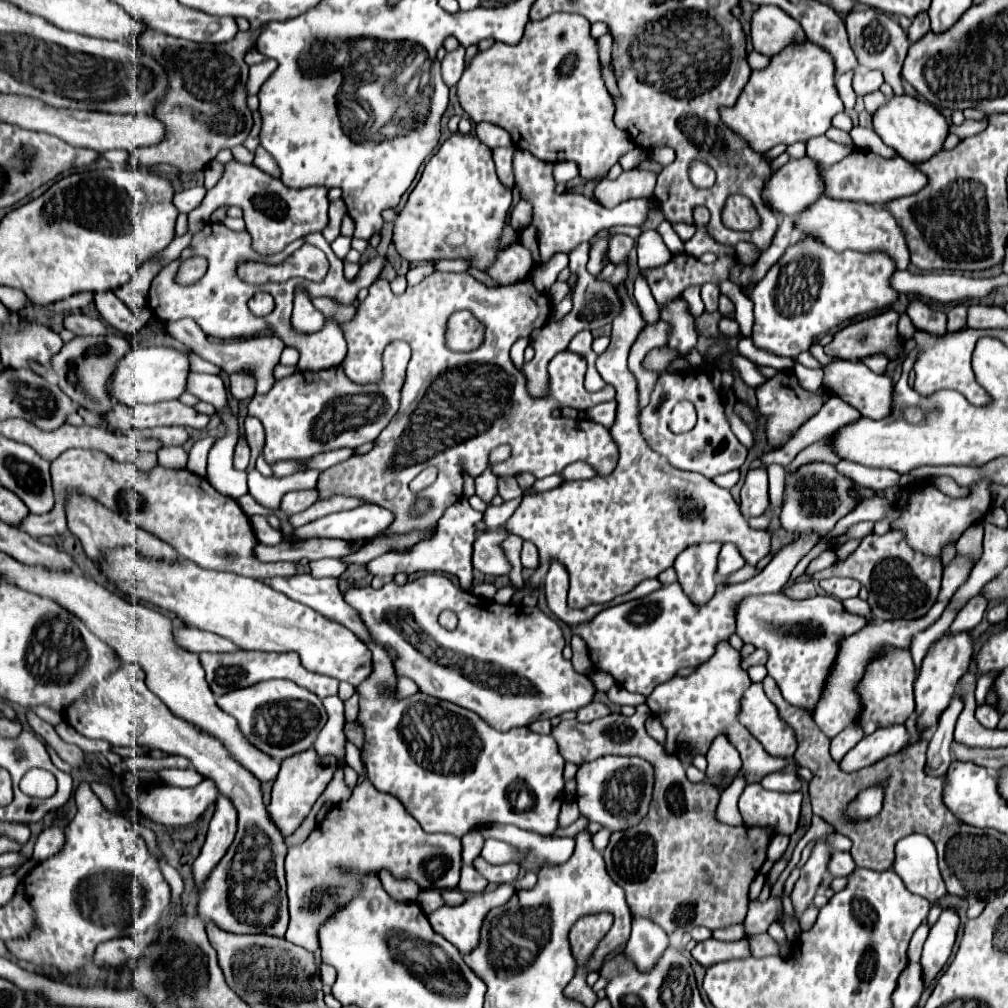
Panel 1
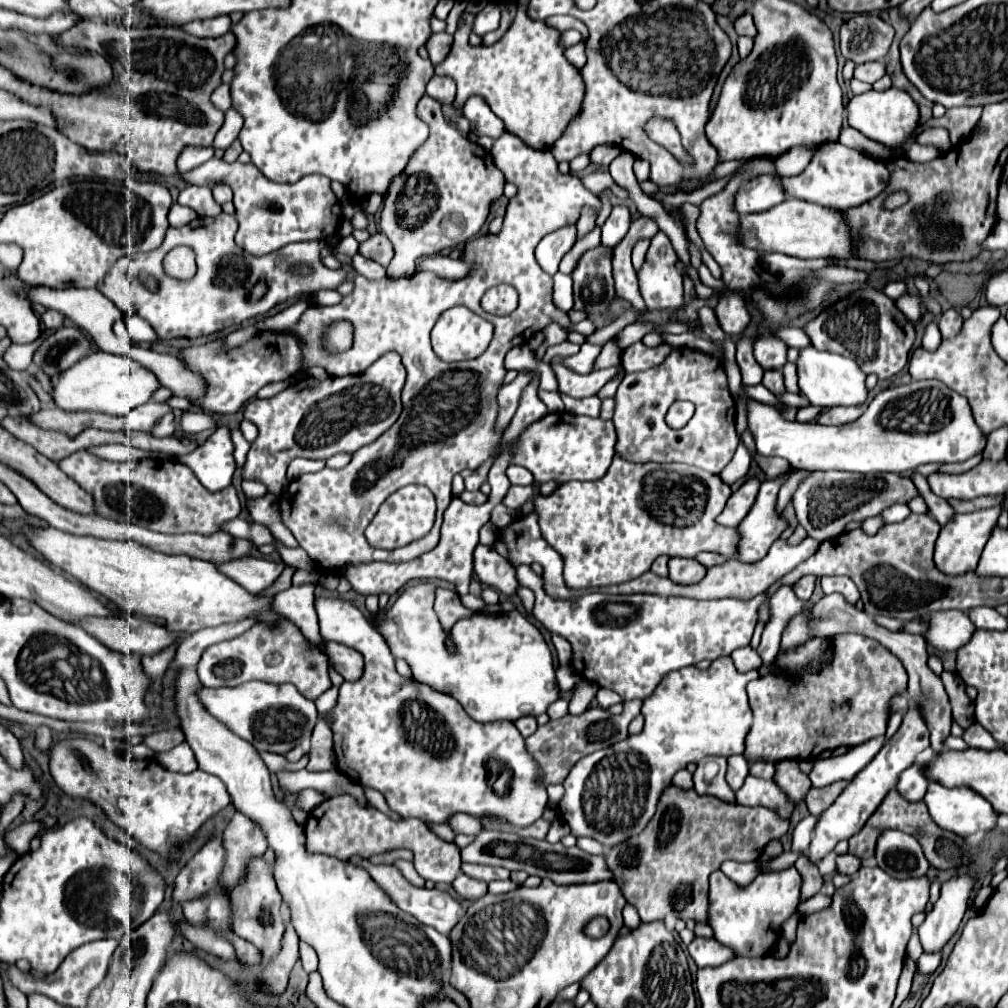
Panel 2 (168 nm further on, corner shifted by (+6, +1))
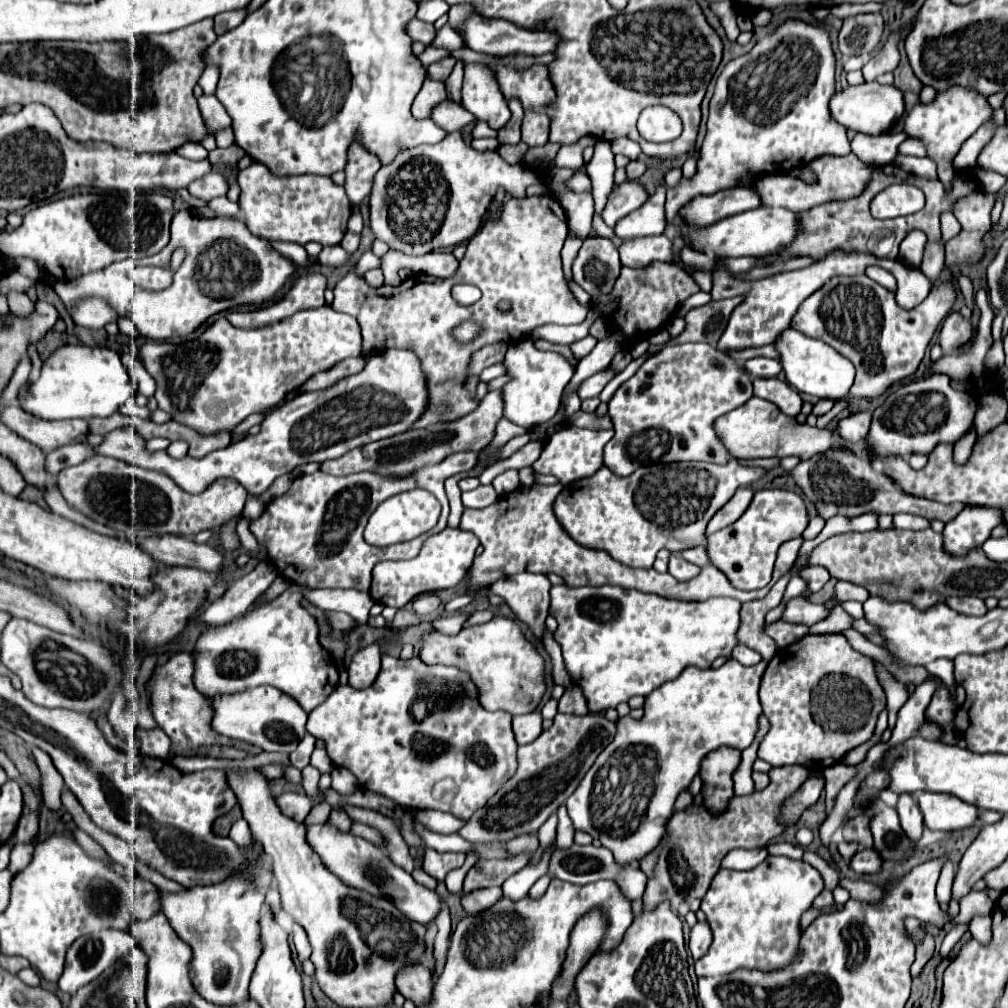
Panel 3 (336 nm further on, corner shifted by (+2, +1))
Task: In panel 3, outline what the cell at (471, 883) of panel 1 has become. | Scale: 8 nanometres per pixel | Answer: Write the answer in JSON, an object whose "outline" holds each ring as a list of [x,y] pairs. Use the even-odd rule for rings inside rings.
{"outline":[[[487,887],[487,889],[475,889],[471,893],[461,893],[461,905],[467,913],[479,913],[481,909],[487,909],[501,897],[501,887]]]}

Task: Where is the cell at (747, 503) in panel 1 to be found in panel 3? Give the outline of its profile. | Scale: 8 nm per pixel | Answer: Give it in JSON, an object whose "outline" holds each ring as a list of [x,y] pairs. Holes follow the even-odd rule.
{"outline":[[[741,487],[717,513],[715,517],[709,521],[709,529],[707,529],[707,535],[719,531],[719,529],[725,529],[727,525],[735,523],[743,513],[745,509],[749,507],[751,499],[753,499],[753,489],[751,487]]]}

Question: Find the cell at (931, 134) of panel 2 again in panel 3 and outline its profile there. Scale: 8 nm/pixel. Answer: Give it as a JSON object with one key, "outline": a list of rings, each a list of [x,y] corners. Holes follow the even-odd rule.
{"outline":[[[907,139],[907,141],[903,141],[901,143],[901,149],[899,149],[899,153],[901,155],[921,155],[921,157],[925,157],[927,155],[927,145],[923,145],[923,141],[921,139]]]}

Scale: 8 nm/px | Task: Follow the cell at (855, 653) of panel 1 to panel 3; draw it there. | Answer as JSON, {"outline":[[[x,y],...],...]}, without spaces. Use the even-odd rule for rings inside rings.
{"outline":[[[965,507],[955,519],[945,523],[943,529],[945,551],[955,557],[965,557],[969,551],[981,547],[1001,521],[1003,521],[1001,509]]]}

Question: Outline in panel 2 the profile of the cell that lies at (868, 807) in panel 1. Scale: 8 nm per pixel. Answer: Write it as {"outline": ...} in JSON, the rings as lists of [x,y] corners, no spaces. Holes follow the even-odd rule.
{"outline":[[[911,705],[909,711],[903,715],[903,723],[901,723],[899,731],[883,745],[883,749],[877,753],[877,757],[873,757],[873,761],[865,769],[861,769],[861,773],[857,773],[857,777],[853,777],[853,781],[843,789],[843,793],[835,799],[835,803],[821,813],[819,823],[813,831],[811,847],[807,849],[807,857],[815,863],[815,861],[823,859],[827,853],[831,853],[833,847],[841,839],[853,837],[865,825],[865,821],[871,817],[871,813],[877,809],[877,805],[883,801],[883,797],[897,785],[899,775],[907,767],[911,767],[927,747],[929,747],[929,731],[925,727],[925,721],[923,721],[919,709]]]}

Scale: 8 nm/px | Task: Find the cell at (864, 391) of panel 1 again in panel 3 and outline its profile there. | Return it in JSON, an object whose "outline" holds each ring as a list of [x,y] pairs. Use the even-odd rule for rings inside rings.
{"outline":[[[785,329],[775,341],[775,347],[781,353],[781,365],[787,375],[787,383],[797,391],[833,401],[845,399],[849,395],[849,389],[855,381],[855,367],[847,357],[837,353],[833,347],[825,345],[819,339],[805,337],[803,333],[793,329]]]}

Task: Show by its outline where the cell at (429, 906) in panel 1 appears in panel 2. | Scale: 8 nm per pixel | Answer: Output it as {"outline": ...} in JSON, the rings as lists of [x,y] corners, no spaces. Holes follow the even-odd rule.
{"outline":[[[395,861],[393,865],[399,867],[399,871],[403,873],[403,877],[405,877],[409,883],[413,883],[413,885],[417,885],[417,887],[423,887],[423,885],[425,885],[425,879],[417,875],[413,863],[409,863],[409,861]]]}

